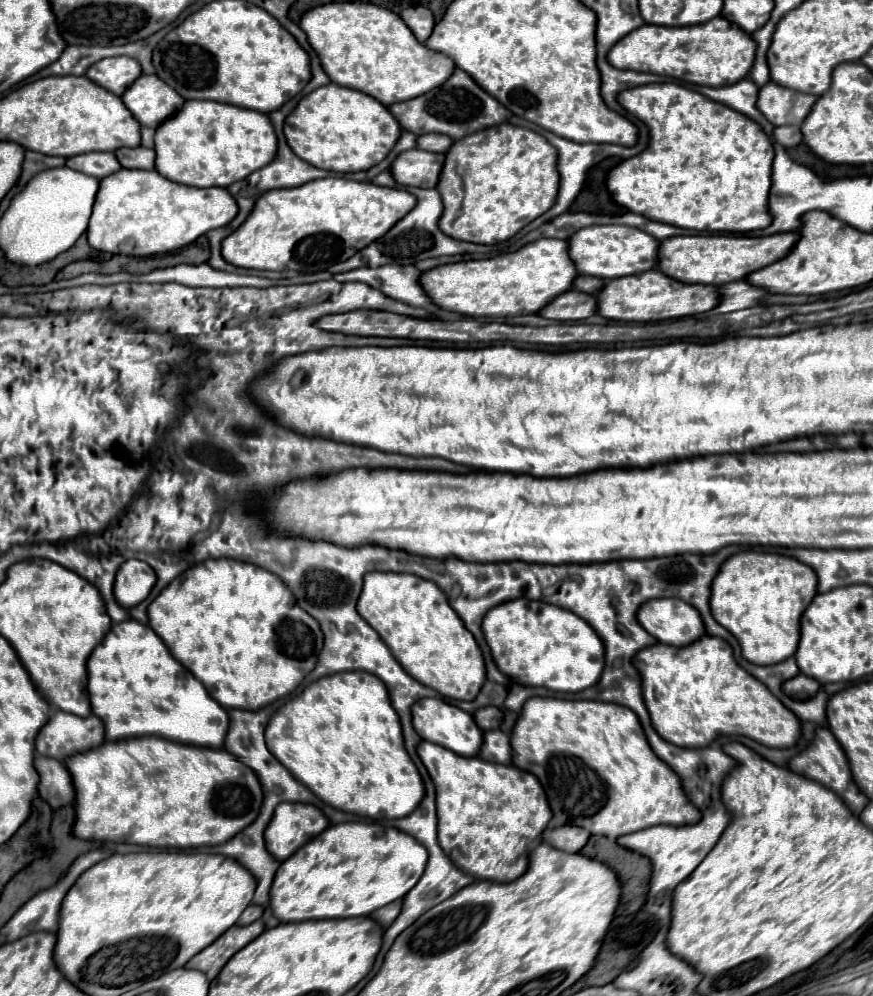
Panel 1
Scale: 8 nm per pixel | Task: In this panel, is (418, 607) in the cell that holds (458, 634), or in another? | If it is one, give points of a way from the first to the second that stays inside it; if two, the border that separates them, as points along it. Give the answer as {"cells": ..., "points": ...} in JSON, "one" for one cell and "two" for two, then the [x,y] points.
{"cells":"one","points":[[438,620]]}

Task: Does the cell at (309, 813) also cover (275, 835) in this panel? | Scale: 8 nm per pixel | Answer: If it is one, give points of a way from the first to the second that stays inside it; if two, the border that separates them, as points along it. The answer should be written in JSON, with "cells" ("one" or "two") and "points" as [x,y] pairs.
{"cells":"one","points":[[272,831]]}

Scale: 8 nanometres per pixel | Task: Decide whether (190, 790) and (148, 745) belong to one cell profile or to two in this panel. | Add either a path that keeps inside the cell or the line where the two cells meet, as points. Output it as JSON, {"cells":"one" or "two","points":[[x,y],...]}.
{"cells":"one","points":[[160,752]]}

